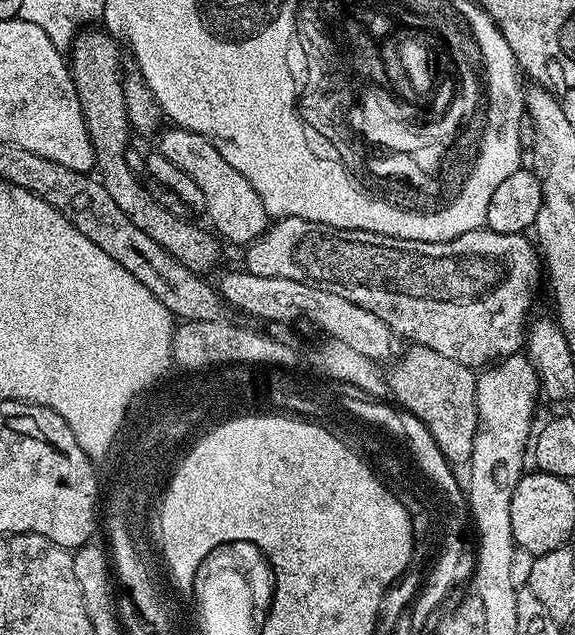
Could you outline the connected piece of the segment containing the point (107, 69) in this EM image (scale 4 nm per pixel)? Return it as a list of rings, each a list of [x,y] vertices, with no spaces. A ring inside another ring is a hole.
[[[82,30],[75,36],[68,52],[68,63],[76,86],[76,94],[80,98],[80,110],[84,114],[86,129],[94,147],[97,175],[113,201],[124,210],[124,214],[139,230],[144,230],[144,233],[158,242],[172,258],[183,263],[188,270],[209,274],[208,272],[222,260],[223,245],[213,231],[193,224],[193,219],[181,220],[176,218],[176,214],[168,214],[168,210],[164,210],[162,200],[154,197],[134,177],[134,172],[126,161],[126,147],[130,144],[132,129],[124,106],[122,52],[108,33],[90,31],[94,30]]]

